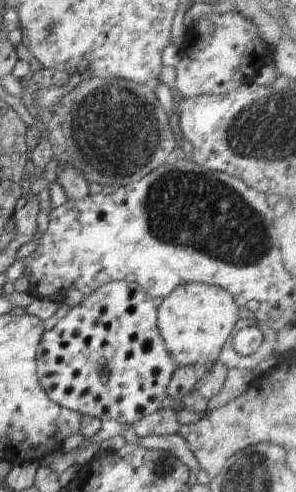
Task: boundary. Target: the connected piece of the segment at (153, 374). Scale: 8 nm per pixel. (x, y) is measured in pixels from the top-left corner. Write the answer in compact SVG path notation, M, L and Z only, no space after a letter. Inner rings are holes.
M111 281L85 295L51 330L44 331L39 341L36 368L47 397L65 409L91 415L102 422L115 419L124 425L134 424L155 413L167 396L167 387L177 369L159 333L157 319L158 307L153 298L136 283Z

